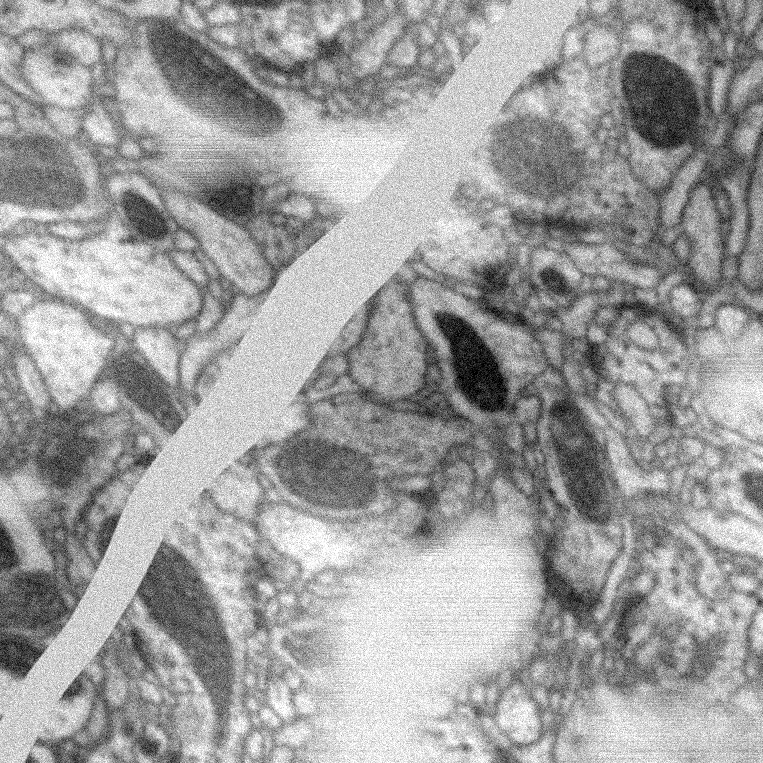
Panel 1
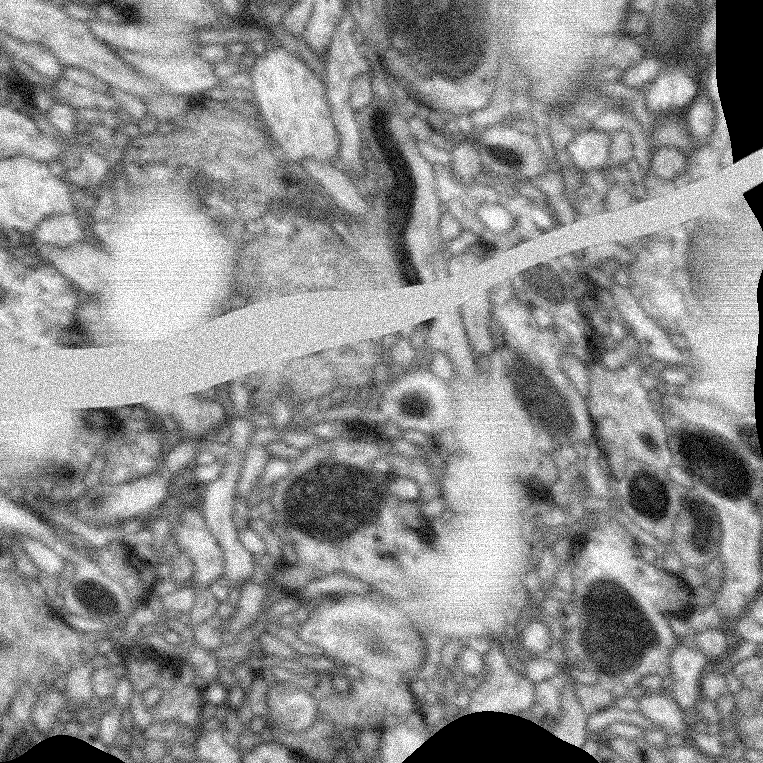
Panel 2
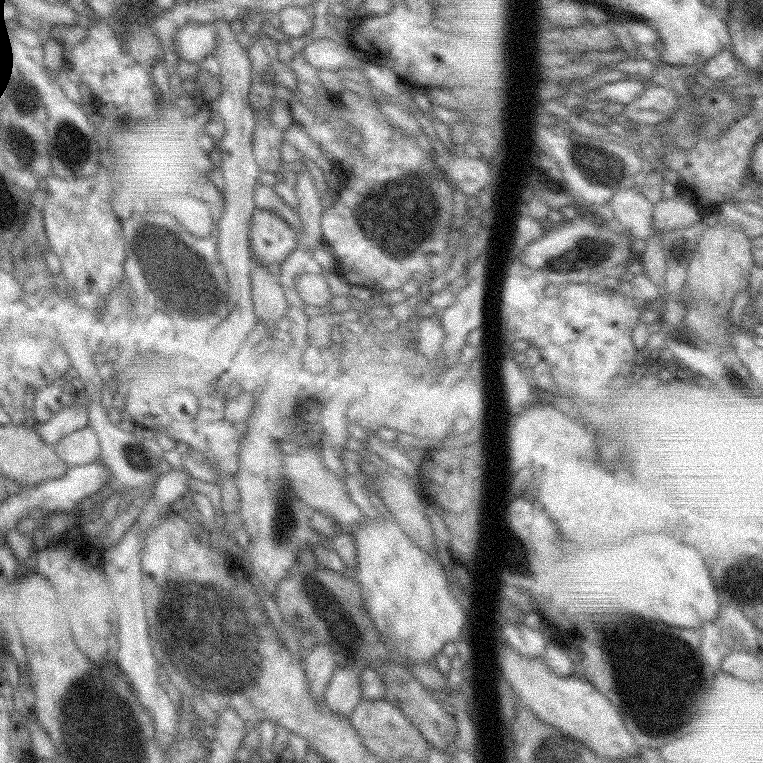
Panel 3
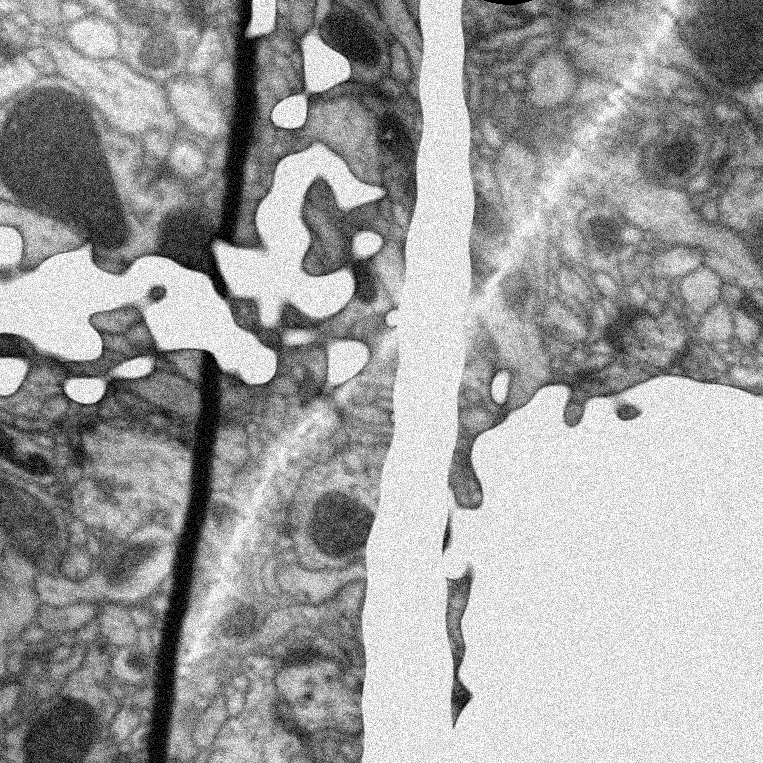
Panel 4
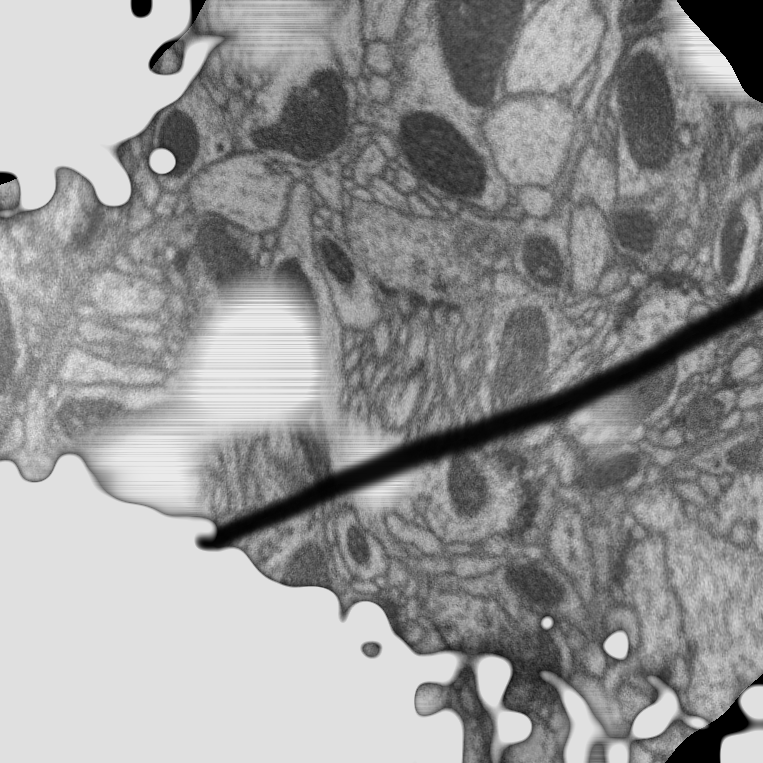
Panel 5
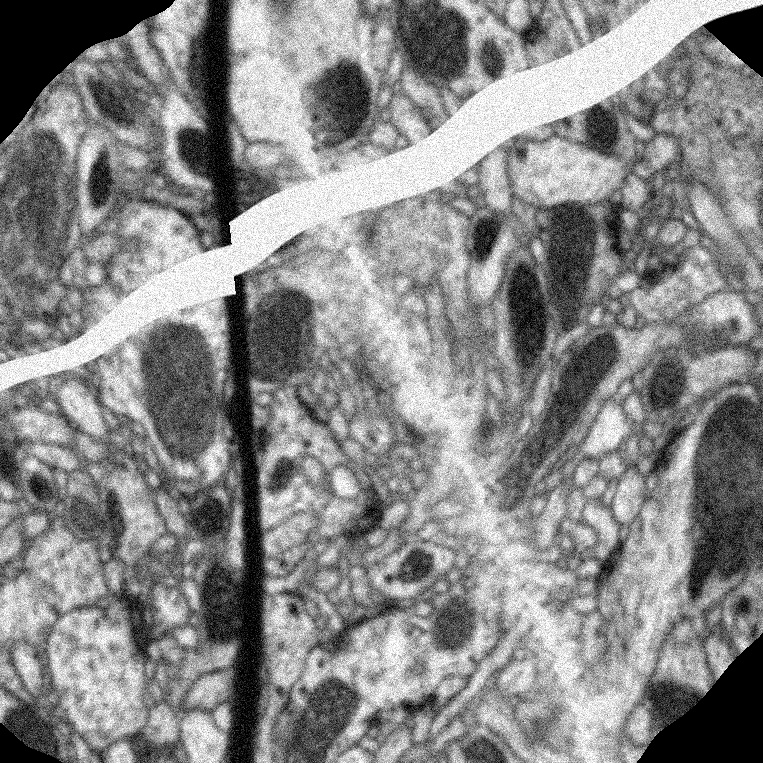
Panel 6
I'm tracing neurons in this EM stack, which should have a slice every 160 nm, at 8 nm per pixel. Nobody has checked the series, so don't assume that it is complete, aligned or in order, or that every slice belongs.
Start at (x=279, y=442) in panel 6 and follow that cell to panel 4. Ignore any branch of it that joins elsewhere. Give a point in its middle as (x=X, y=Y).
(x=345, y=511)

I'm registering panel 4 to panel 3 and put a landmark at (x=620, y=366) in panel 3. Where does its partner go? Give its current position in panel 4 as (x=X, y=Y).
(x=88, y=433)

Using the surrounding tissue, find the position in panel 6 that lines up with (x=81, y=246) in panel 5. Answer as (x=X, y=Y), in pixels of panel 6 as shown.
(x=703, y=194)

